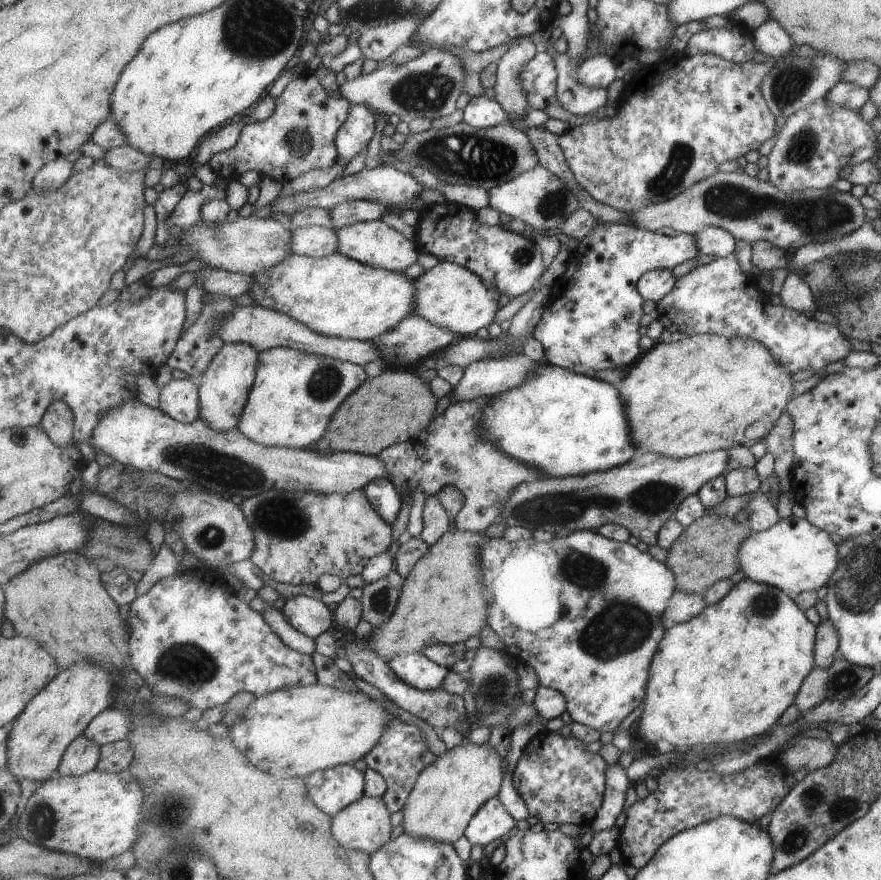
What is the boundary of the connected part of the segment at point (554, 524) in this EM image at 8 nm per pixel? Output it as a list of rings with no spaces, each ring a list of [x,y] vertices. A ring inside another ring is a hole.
[[[717,449],[698,455],[691,455],[681,459],[674,459],[663,455],[638,452],[625,464],[610,468],[603,472],[592,472],[583,476],[551,477],[541,476],[532,482],[521,483],[509,497],[503,509],[501,520],[508,527],[527,527],[532,531],[540,528],[555,533],[561,528],[568,528],[571,532],[584,530],[599,530],[607,523],[622,524],[627,527],[631,536],[651,546],[657,543],[658,530],[667,519],[678,510],[678,504],[689,495],[695,495],[702,484],[715,476],[725,473],[727,451]]]

